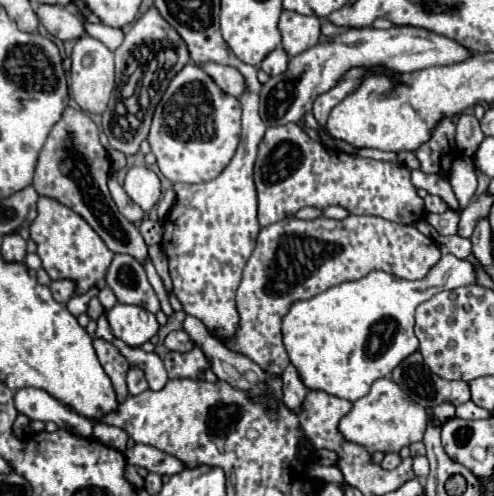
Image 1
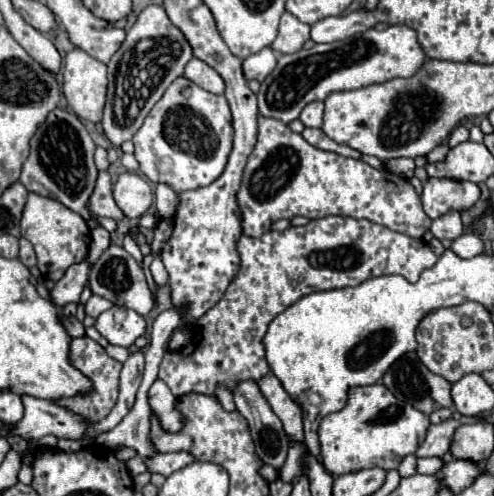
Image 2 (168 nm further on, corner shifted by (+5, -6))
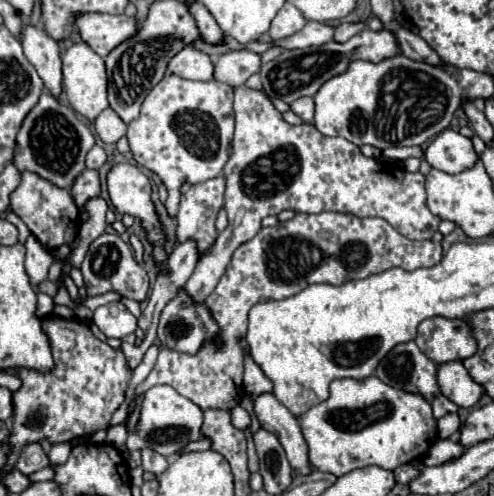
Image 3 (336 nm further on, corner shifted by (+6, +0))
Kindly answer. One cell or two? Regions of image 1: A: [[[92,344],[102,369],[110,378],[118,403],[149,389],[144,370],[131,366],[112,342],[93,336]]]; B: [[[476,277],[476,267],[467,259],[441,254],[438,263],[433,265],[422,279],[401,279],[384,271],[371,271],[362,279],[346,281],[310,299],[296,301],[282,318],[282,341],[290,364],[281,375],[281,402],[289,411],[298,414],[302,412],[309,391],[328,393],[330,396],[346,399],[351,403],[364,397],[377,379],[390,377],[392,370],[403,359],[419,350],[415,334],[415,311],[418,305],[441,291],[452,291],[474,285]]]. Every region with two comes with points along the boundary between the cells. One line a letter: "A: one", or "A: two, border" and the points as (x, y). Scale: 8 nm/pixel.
A: two, border (130, 365), (125, 376), (128, 395)
B: two, border (290, 364), (295, 368), (299, 380), (308, 391)

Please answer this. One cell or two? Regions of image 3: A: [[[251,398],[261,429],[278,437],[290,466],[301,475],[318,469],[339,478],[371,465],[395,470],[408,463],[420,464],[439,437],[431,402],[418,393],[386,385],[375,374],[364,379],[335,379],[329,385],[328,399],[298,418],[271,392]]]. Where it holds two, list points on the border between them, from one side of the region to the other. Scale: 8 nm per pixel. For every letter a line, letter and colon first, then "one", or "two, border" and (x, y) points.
A: two, border (297, 418), (299, 429), (307, 446), (307, 460), (313, 468)

